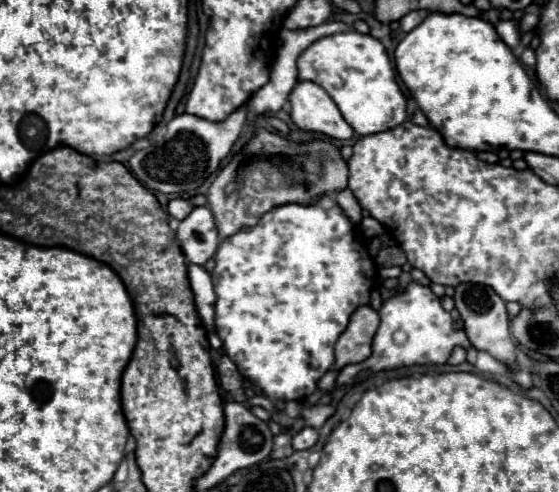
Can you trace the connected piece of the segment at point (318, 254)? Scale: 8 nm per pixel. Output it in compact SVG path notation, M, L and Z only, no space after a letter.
M325 195L315 205L283 205L283 207L271 209L269 213L265 213L259 219L259 223L253 229L243 229L239 233L227 237L219 245L219 249L217 249L213 259L215 259L215 269L211 271L211 277L213 277L213 285L215 285L215 293L217 293L217 301L215 301L215 331L217 331L219 339L223 341L223 351L237 365L239 373L243 377L247 377L251 383L255 383L269 399L303 401L305 397L309 397L317 389L319 379L335 363L333 347L335 347L337 337L345 331L351 313L359 305L367 305L369 303L369 293L371 293L371 285L373 285L375 273L371 273L367 269L367 251L361 245L361 237L359 237L357 227L345 217L345 213L335 203L335 199Z

